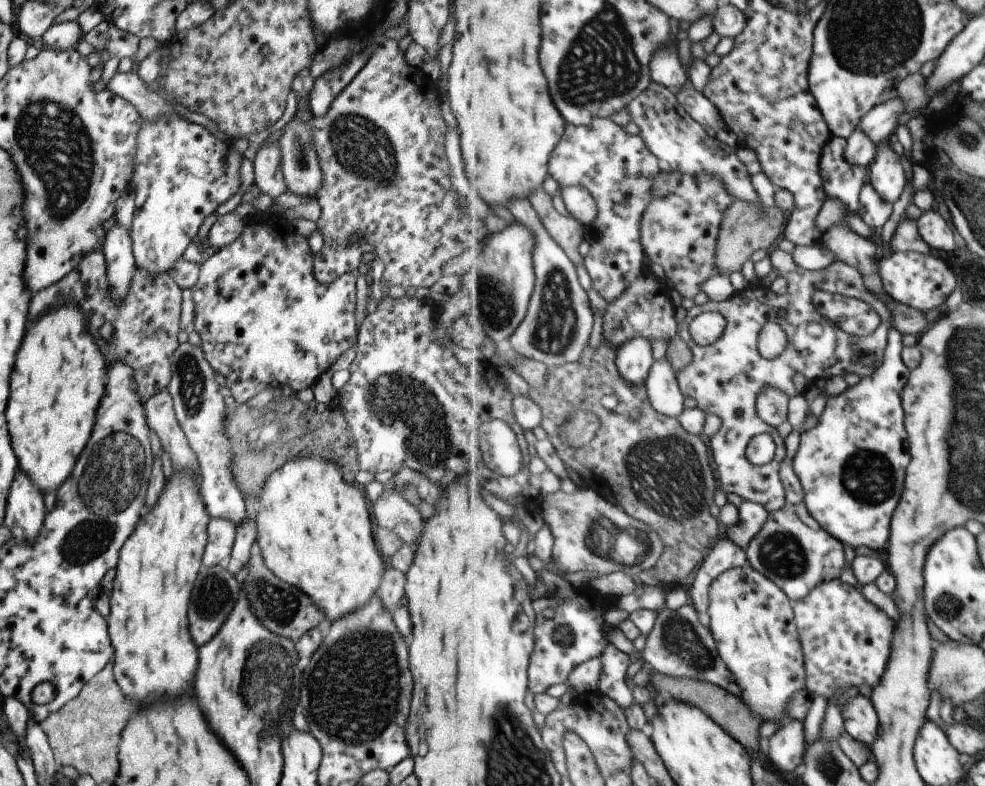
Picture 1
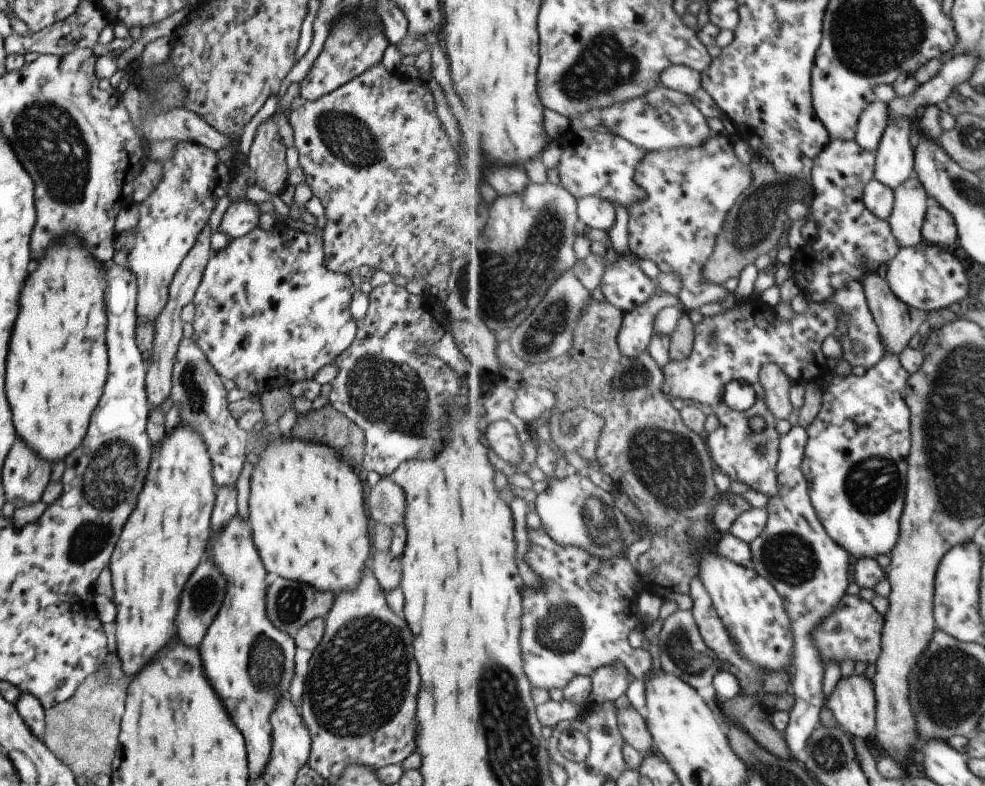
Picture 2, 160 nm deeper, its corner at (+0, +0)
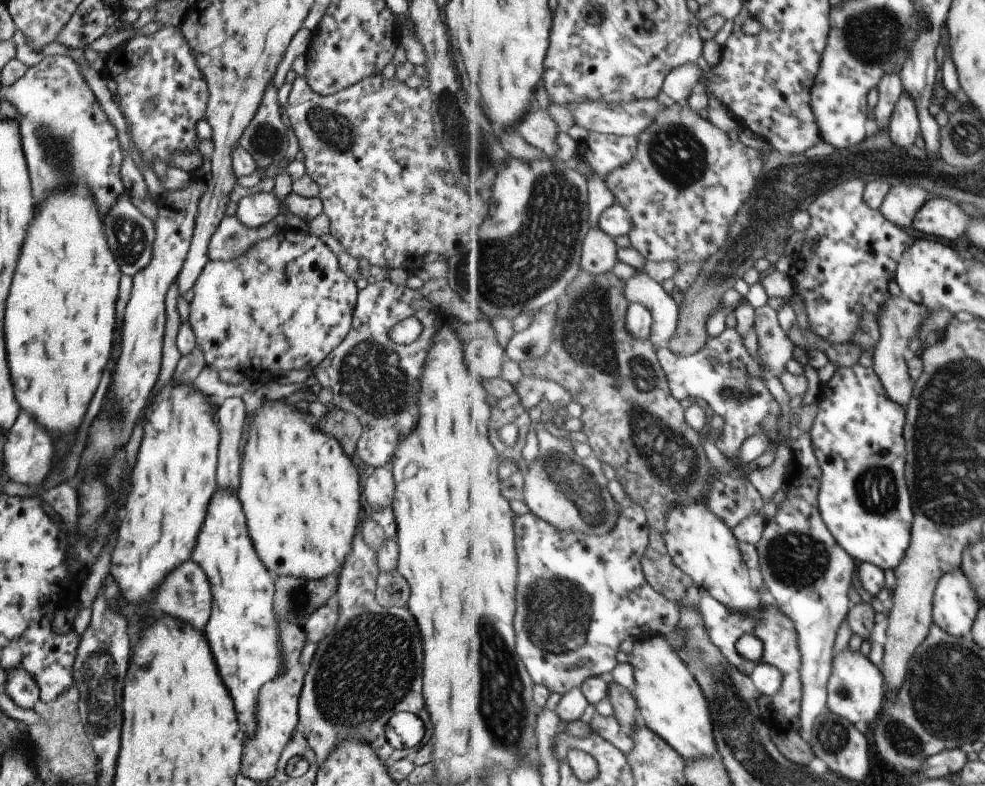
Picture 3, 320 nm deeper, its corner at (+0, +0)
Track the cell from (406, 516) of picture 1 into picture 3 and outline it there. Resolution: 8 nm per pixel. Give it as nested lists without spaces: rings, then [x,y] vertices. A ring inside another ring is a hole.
[[[375,467],[372,474],[365,478],[362,490],[370,511],[387,506],[393,496],[393,478],[389,468]]]

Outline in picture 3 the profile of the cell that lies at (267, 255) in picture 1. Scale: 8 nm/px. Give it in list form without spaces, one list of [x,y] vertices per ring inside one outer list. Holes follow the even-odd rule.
[[[281,228],[258,243],[255,243],[250,249],[247,249],[239,258],[232,261],[207,261],[200,270],[199,276],[192,284],[193,298],[189,305],[188,325],[195,335],[196,345],[201,349],[205,364],[213,366],[217,372],[223,369],[229,369],[236,366],[242,374],[251,380],[269,380],[277,372],[285,370],[307,370],[320,364],[321,360],[327,356],[341,342],[341,339],[349,332],[353,307],[356,301],[356,292],[354,281],[347,277],[339,266],[333,253],[330,253],[327,246],[319,237],[314,237],[310,233],[300,233],[291,228]]]

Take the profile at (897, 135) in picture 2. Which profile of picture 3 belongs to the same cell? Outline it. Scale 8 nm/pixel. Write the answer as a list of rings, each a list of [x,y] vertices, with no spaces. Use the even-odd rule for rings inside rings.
[[[904,92],[896,104],[889,130],[892,139],[904,149],[915,144],[920,133],[920,118],[916,102],[909,93]]]

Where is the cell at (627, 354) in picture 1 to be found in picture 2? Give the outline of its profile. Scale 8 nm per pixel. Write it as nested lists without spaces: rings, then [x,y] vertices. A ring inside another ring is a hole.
[[[655,294],[644,305],[634,311],[624,313],[625,326],[620,328],[618,341],[621,342],[621,352],[629,358],[637,358],[650,347],[655,333],[655,316],[665,306],[675,306],[682,309],[679,296]]]

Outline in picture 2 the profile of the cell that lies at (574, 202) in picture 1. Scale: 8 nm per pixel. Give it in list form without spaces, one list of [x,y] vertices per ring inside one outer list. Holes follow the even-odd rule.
[[[589,195],[578,200],[581,222],[591,229],[611,230],[617,220],[617,210],[610,200]]]

